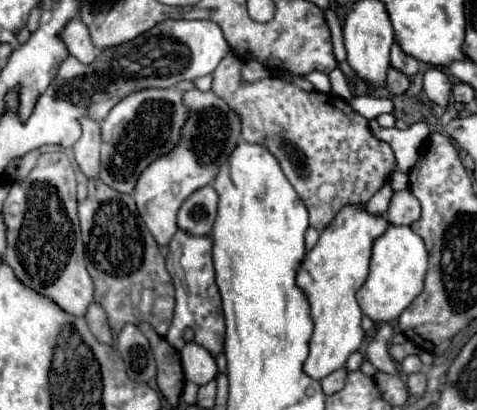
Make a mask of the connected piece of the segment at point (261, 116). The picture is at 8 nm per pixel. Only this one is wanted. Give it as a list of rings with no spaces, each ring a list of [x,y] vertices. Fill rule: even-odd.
[[[229,53],[215,69],[211,91],[219,95],[239,115],[241,137],[249,143],[267,145],[267,149],[279,159],[283,173],[287,175],[289,183],[293,185],[293,189],[297,191],[297,195],[301,197],[301,201],[309,211],[309,225],[315,227],[317,231],[323,231],[345,205],[365,205],[371,199],[371,195],[375,195],[375,191],[383,187],[383,183],[387,181],[387,175],[397,167],[397,161],[389,143],[377,139],[369,129],[369,121],[359,113],[355,113],[349,107],[349,103],[345,103],[337,95],[315,93],[315,91],[307,93],[277,77],[267,77],[255,83],[247,83],[241,79],[241,69],[233,53]],[[325,183],[333,185],[339,193],[339,197],[327,199],[327,203],[319,197],[319,189]]]

